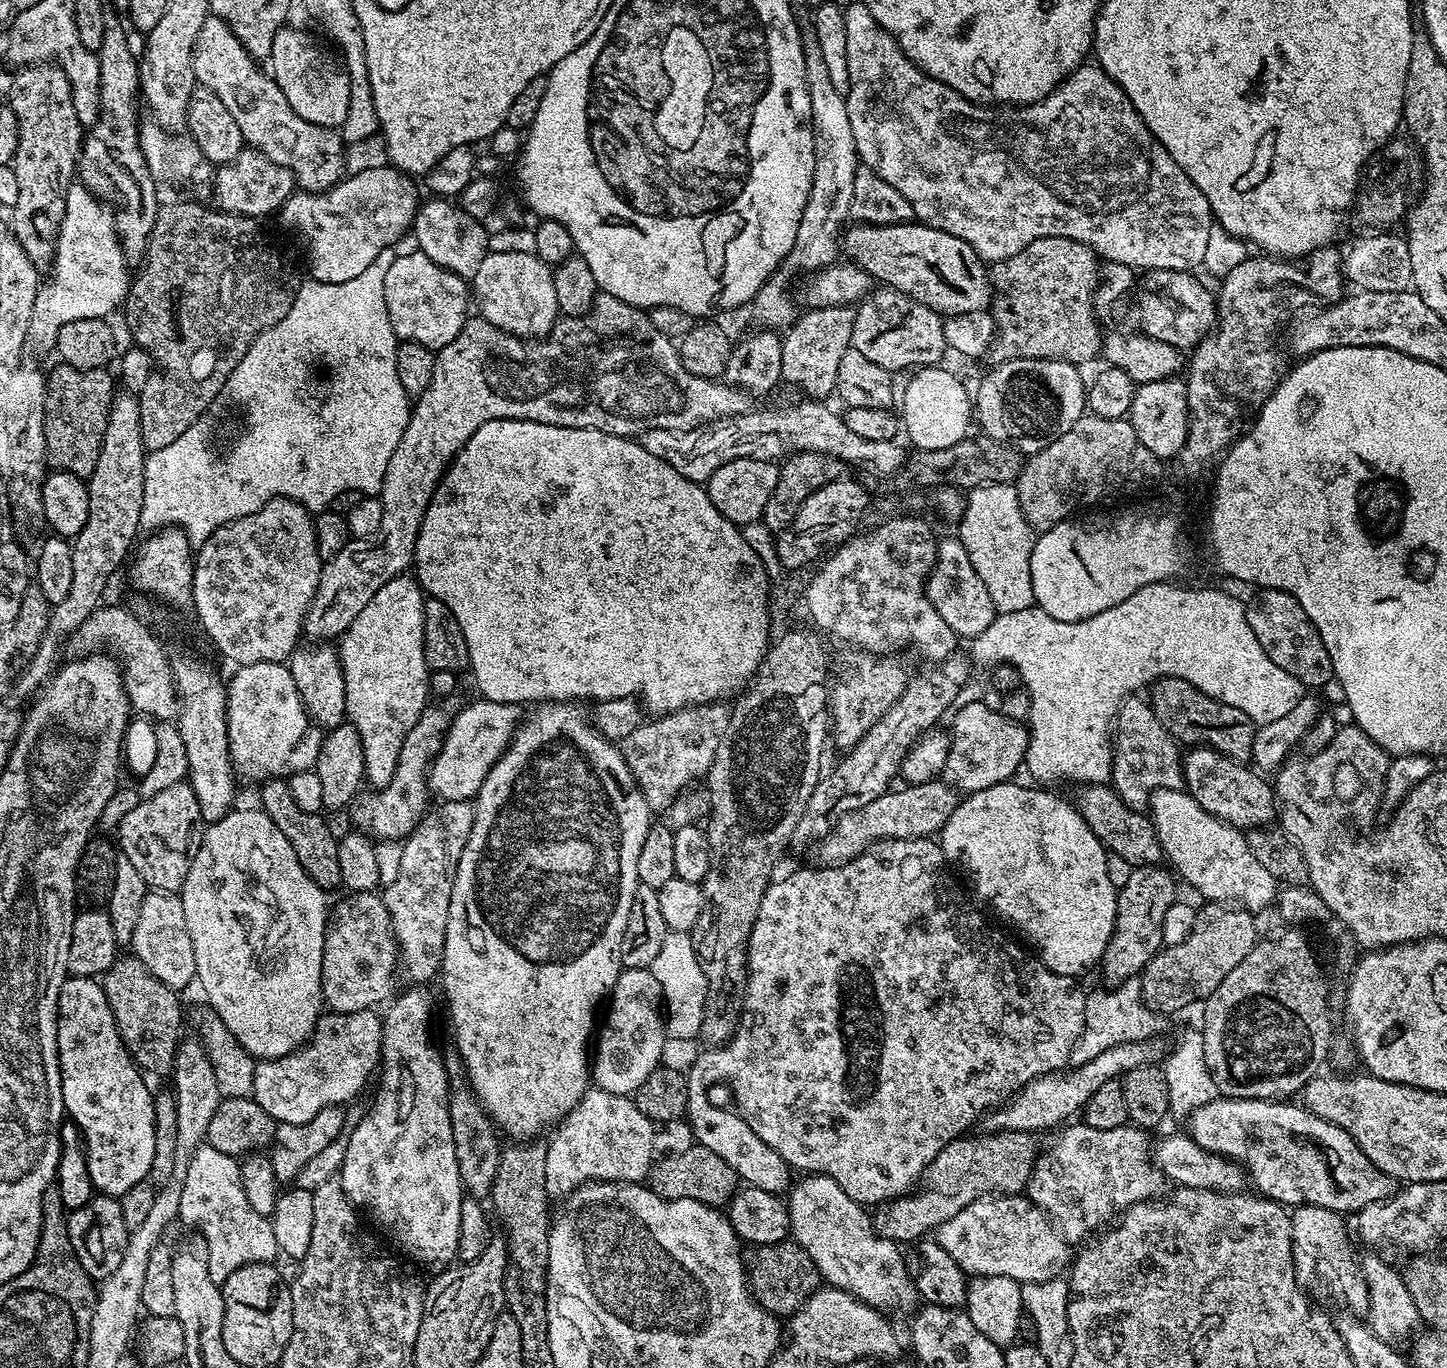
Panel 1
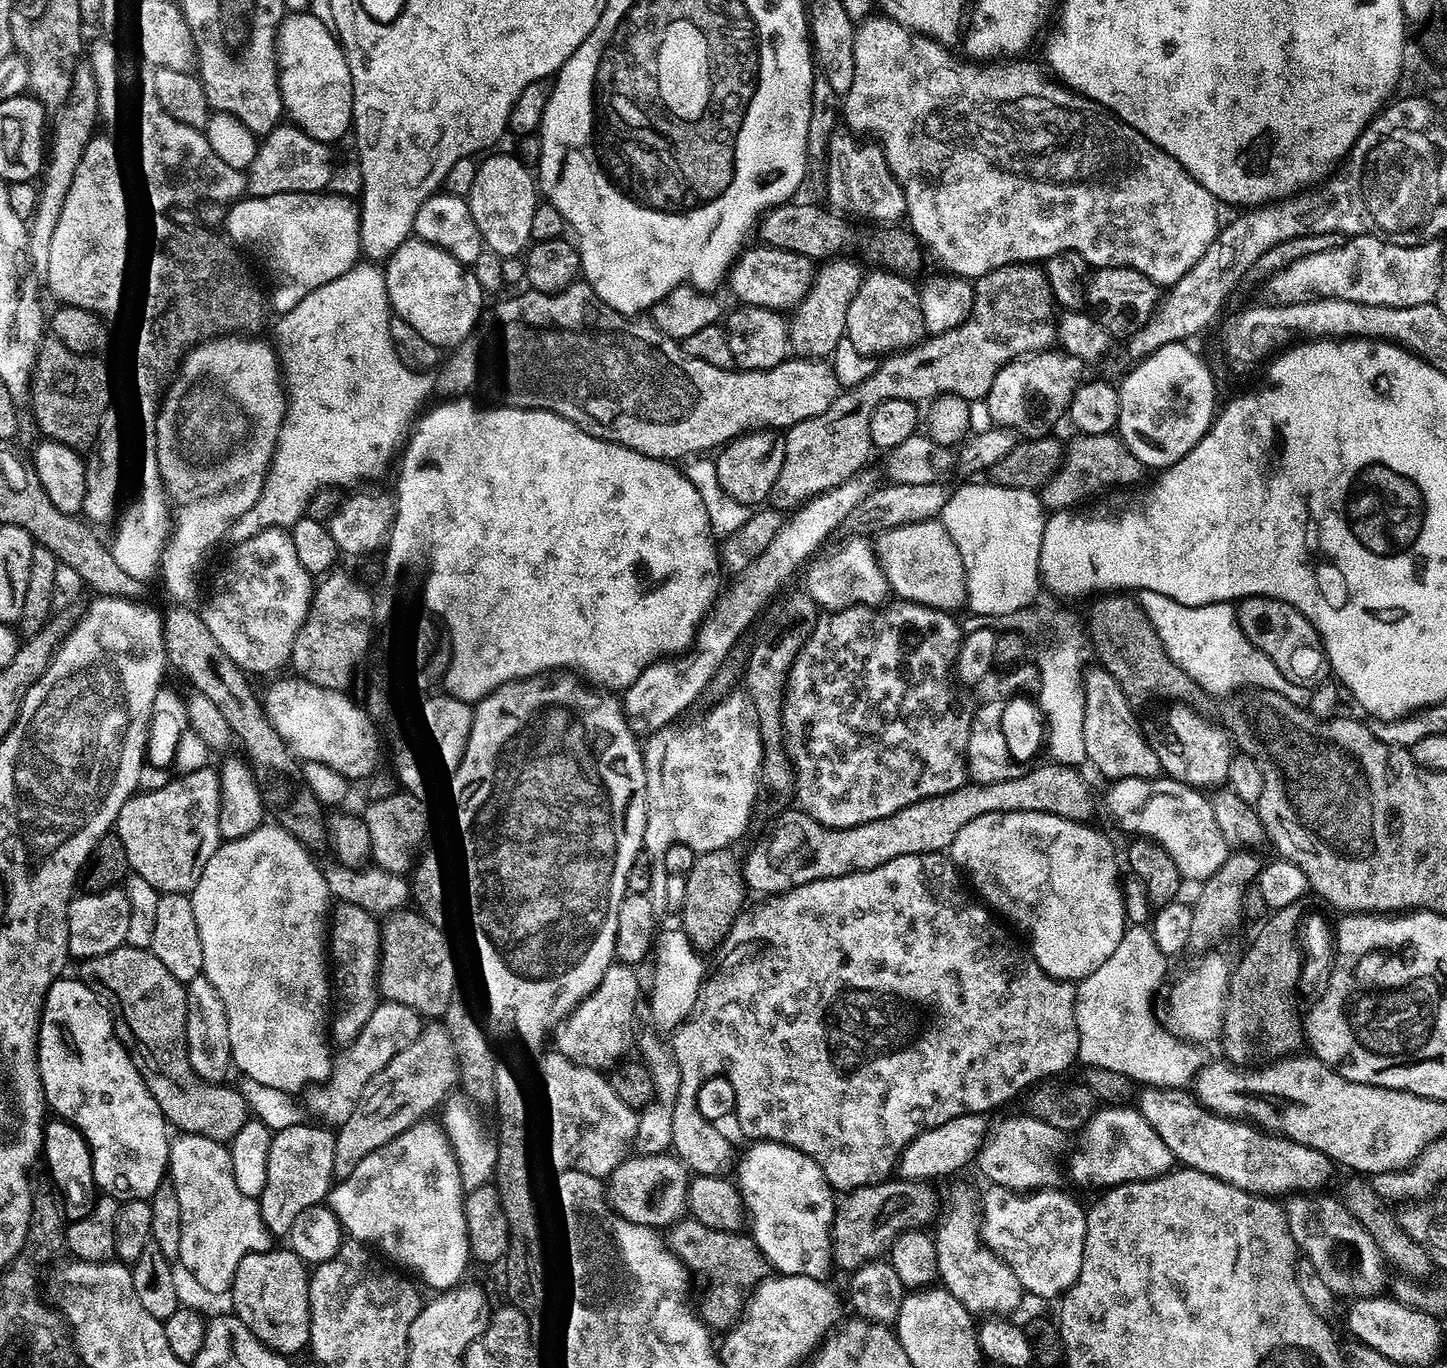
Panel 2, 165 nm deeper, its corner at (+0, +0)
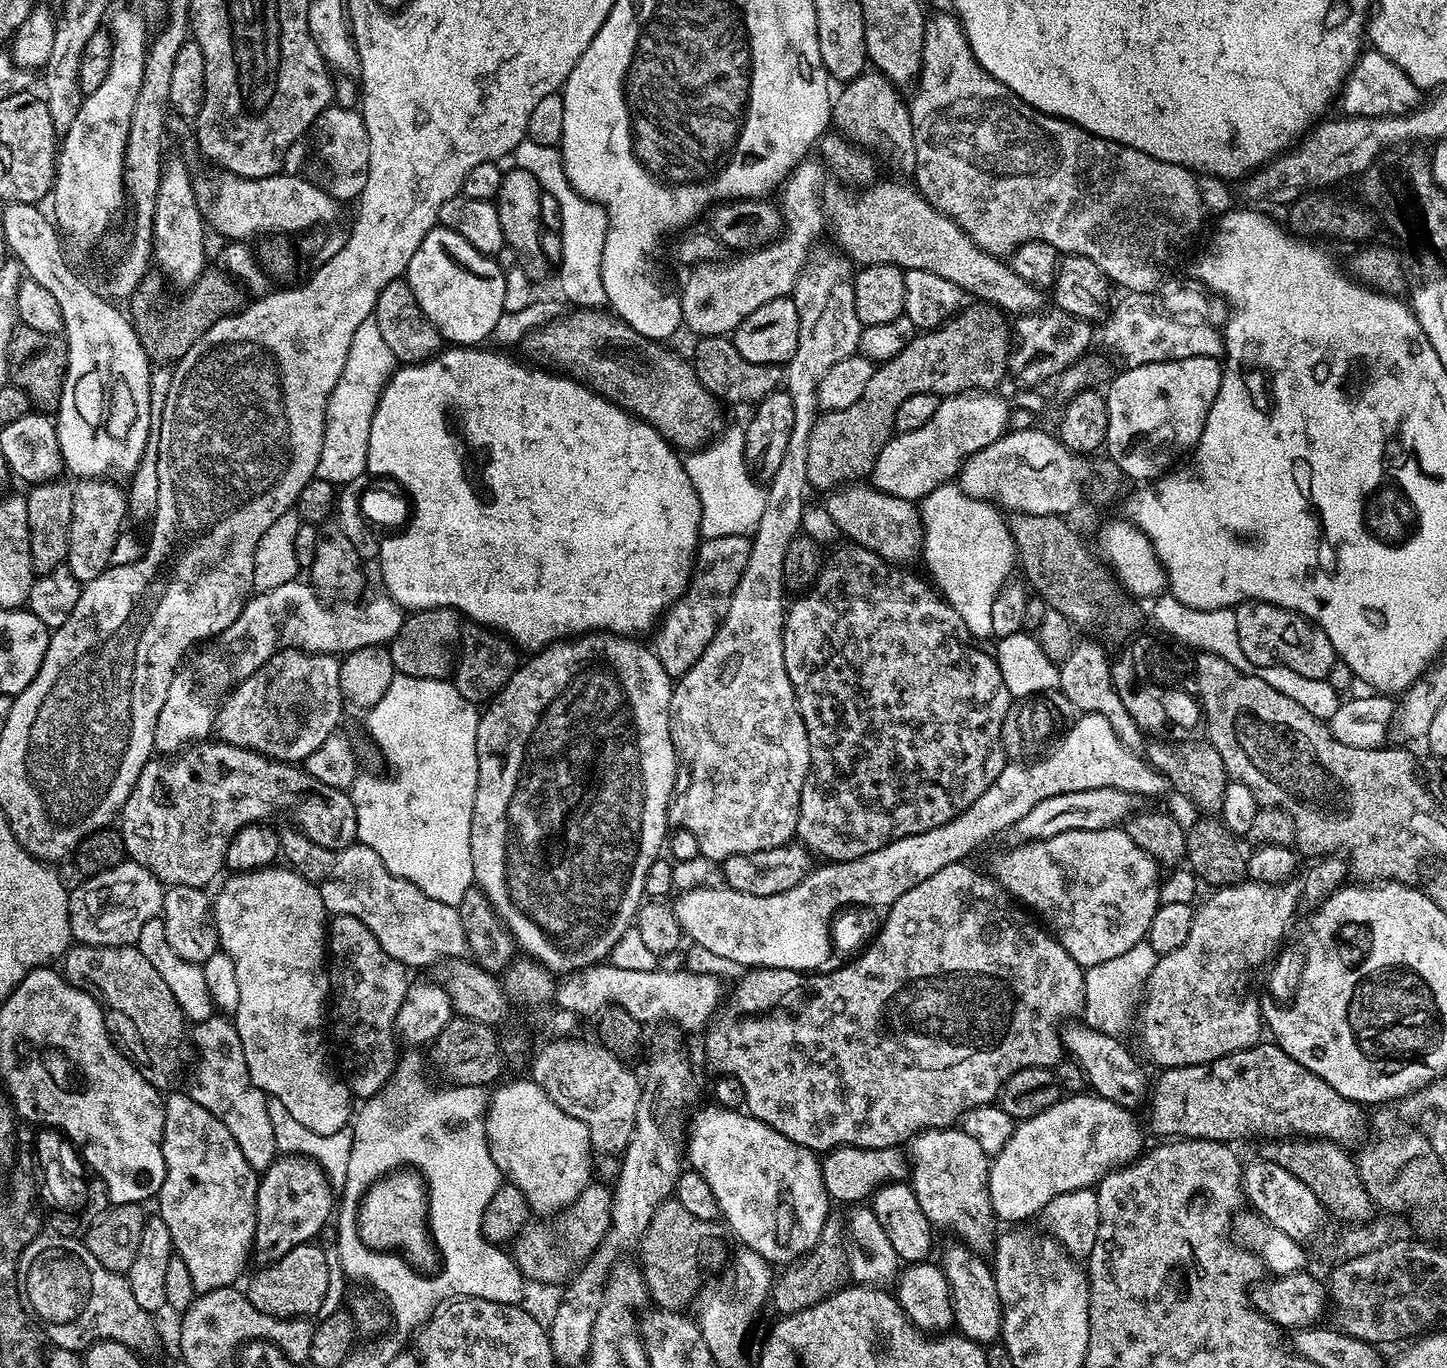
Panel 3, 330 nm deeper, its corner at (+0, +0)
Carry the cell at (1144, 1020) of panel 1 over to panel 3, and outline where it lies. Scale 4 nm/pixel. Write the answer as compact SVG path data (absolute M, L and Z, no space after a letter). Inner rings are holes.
M1142 939L1130 946L1126 954L1118 954L1118 958L1110 958L1087 969L1084 973L1083 1023L1099 1032L1123 1037L1131 1024L1133 1027L1144 985L1148 983L1148 975L1154 970L1157 959L1157 952L1148 945L1147 939Z

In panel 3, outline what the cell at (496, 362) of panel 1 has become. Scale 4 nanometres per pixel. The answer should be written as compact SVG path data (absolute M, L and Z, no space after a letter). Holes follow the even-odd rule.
M592 310L573 312L569 320L557 318L526 334L523 355L545 369L571 376L625 412L645 420L673 449L699 449L717 431L718 401L701 386L696 369L685 357L683 360L663 343L646 339L615 315L594 320Z

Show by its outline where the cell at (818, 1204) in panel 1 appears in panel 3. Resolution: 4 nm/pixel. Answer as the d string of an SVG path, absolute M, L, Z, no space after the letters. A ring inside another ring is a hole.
M711 1107L692 1116L692 1125L688 1128L687 1163L689 1160L691 1171L699 1172L710 1186L722 1220L724 1216L723 1223L728 1228L732 1227L733 1234L740 1239L739 1243L762 1254L762 1258L773 1265L783 1266L790 1260L790 1256L784 1253L784 1247L803 1249L804 1240L800 1236L819 1237L829 1219L830 1197L822 1178L821 1157L813 1149L795 1144L761 1120L755 1120L751 1114L735 1108Z

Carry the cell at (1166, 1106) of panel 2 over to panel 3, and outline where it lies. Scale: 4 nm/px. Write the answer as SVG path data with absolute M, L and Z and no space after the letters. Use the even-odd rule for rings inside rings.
M1083 1022L1069 1023L1062 1032L1063 1051L1076 1061L1084 1074L1085 1081L1090 1088L1092 1086L1091 1091L1118 1106L1136 1110L1139 1104L1141 1107L1142 1101L1145 1099L1146 1084L1144 1088L1143 1074L1138 1069L1132 1068L1135 1066L1136 1060L1132 1057L1131 1050L1123 1044L1124 1042L1119 1036L1099 1032L1089 1028Z

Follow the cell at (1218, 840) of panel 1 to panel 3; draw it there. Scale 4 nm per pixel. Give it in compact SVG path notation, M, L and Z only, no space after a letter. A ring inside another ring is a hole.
M1099 788L1098 790L1074 790L1066 794L1054 794L1054 798L1046 798L1018 818L1014 827L1016 840L1027 842L1029 840L1045 840L1054 834L1066 834L1070 830L1102 830L1109 826L1121 823L1120 804L1129 804L1129 809L1136 810L1141 807L1141 797L1133 792L1123 792L1113 788Z

